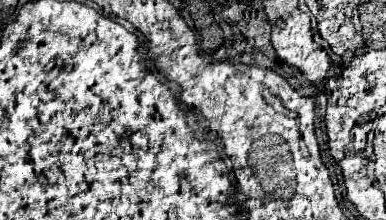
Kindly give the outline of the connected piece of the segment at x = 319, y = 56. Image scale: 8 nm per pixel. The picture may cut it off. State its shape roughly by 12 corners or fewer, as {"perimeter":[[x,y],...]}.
{"perimeter":[[322,48],[306,56],[306,80],[322,86],[330,56]]}

